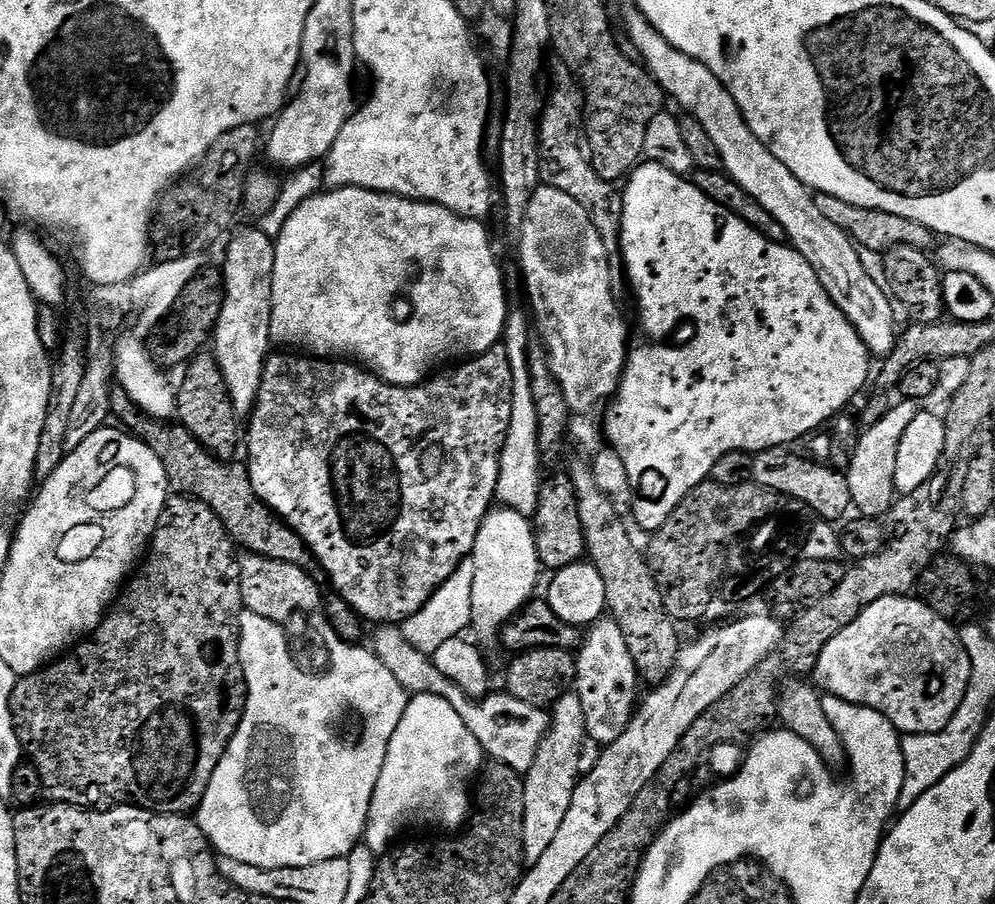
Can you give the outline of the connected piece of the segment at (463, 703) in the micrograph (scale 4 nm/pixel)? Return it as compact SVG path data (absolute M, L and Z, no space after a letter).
M380 626L375 632L376 637L373 638L372 644L370 643L371 651L376 653L382 666L386 666L386 670L390 670L394 678L398 678L405 692L412 696L430 694L450 702L458 718L466 722L466 730L470 730L470 734L474 734L474 738L478 738L478 742L484 747L485 757L491 758L495 763L510 766L510 770L515 772L528 773L530 766L534 766L540 741L548 732L550 716L545 709L526 706L526 702L518 702L518 698L507 694L489 694L475 700L467 696L461 688L454 686L454 682L450 682L450 678L446 678L442 670L438 670L429 653L420 652L410 642L406 642L399 627Z

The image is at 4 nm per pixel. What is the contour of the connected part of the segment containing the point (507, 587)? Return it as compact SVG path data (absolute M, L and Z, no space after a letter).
M503 506L489 511L478 530L478 538L470 559L474 562L470 624L473 629L476 627L476 632L482 639L495 641L504 625L537 595L536 583L540 580L542 565L536 549L533 521Z

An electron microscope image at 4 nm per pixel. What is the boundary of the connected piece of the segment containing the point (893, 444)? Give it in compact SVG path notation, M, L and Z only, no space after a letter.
M901 399L892 409L885 411L876 424L865 427L860 434L858 450L854 452L851 466L847 469L853 507L859 510L861 517L879 519L887 517L892 509L893 501L888 500L890 478L894 474L894 462L898 454L898 446L902 434L906 434L906 426L914 422L914 418L922 408L917 401Z

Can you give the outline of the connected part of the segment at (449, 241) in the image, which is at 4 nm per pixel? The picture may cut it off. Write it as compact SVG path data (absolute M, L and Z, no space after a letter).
M334 188L310 197L294 210L286 220L280 236L274 240L276 261L273 270L273 308L269 332L271 343L276 346L285 344L288 347L285 349L299 350L316 358L343 358L348 362L359 362L373 376L379 376L388 384L395 384L397 388L422 384L429 379L430 374L449 362L460 362L465 358L480 356L486 350L497 347L504 334L504 323L510 311L510 303L508 304L508 296L504 293L504 276L496 265L492 240L484 226L479 220L456 216L437 204L427 204L424 200L408 200L404 196L392 196L389 192L371 192L365 188Z

